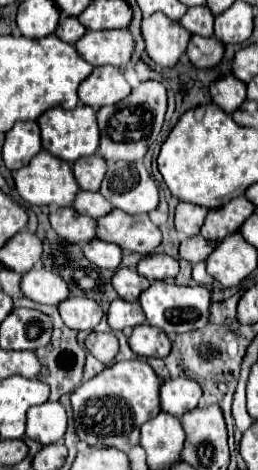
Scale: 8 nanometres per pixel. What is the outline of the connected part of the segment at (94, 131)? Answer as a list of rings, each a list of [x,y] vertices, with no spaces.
[[[77,105],[75,109],[61,109],[61,107],[53,107],[49,111],[45,111],[39,119],[37,119],[39,127],[41,127],[41,147],[49,153],[53,153],[55,157],[75,163],[81,157],[93,155],[97,151],[99,145],[99,127],[97,127],[97,119],[95,119],[95,111],[89,105]]]

